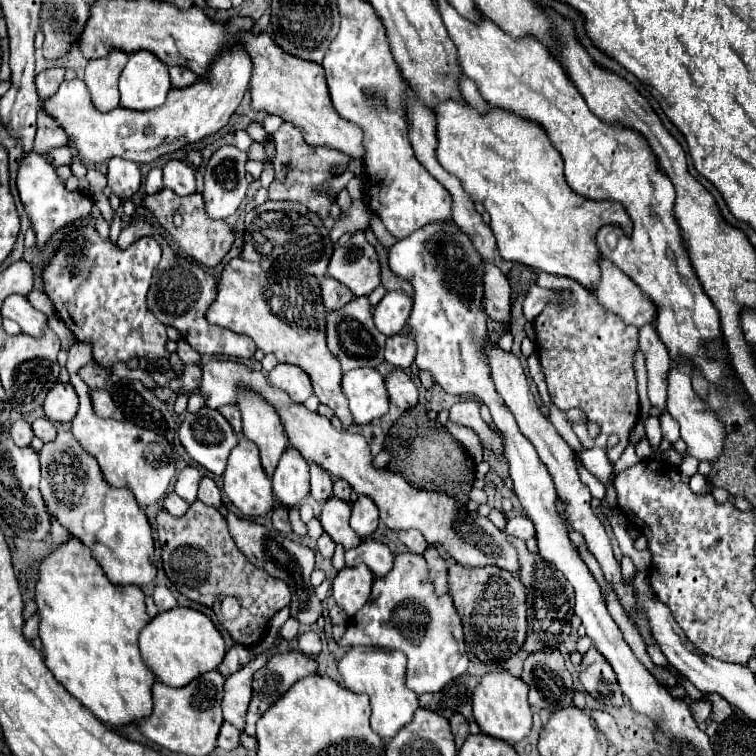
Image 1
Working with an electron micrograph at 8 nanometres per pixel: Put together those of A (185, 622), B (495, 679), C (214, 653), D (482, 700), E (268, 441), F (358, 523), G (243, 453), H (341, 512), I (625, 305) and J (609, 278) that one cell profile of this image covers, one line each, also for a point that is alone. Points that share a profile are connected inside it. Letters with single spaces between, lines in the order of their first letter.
A C
B D
E
F
G
H
I J

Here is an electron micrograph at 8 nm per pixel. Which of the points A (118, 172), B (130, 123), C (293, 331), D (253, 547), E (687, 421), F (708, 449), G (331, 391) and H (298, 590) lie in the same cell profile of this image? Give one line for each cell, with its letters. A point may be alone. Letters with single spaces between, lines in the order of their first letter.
A
B
C G
D H
E F

